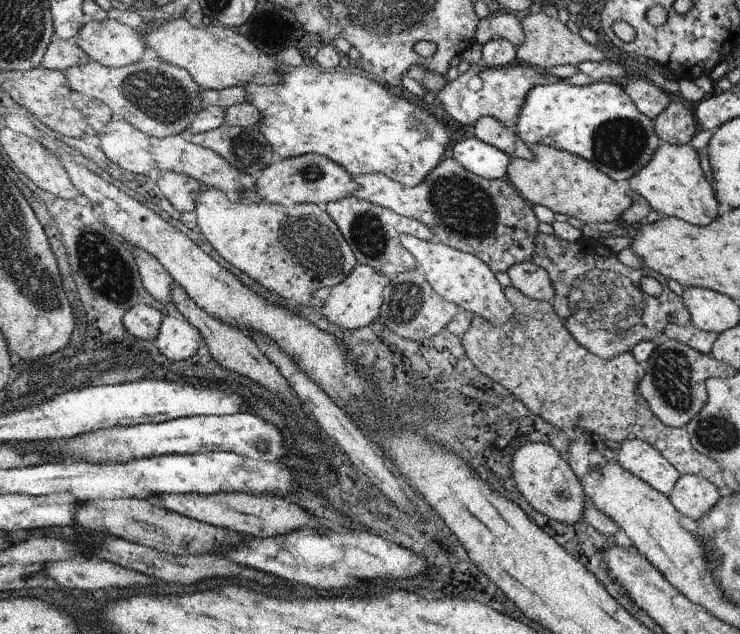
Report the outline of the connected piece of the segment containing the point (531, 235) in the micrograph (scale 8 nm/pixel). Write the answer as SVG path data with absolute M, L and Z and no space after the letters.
M444 158L415 187L405 187L382 173L355 175L358 188L352 195L415 218L432 229L434 240L475 254L495 273L530 261L539 220L529 203L507 178L490 180L467 171L456 159Z

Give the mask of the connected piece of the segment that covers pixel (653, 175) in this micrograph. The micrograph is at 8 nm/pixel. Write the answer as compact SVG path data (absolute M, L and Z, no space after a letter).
M690 144L660 145L650 162L629 180L631 189L641 194L658 214L676 217L693 225L709 225L718 215L715 188L700 167L698 151Z

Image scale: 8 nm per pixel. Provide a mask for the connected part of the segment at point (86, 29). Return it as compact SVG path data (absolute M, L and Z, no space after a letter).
M87 19L79 32L77 45L90 60L107 67L125 67L137 63L144 54L142 36L115 19Z

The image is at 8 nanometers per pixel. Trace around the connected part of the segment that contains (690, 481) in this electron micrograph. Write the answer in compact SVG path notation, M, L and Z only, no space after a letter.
M681 475L671 490L669 499L684 516L698 521L720 499L723 490L698 475Z

